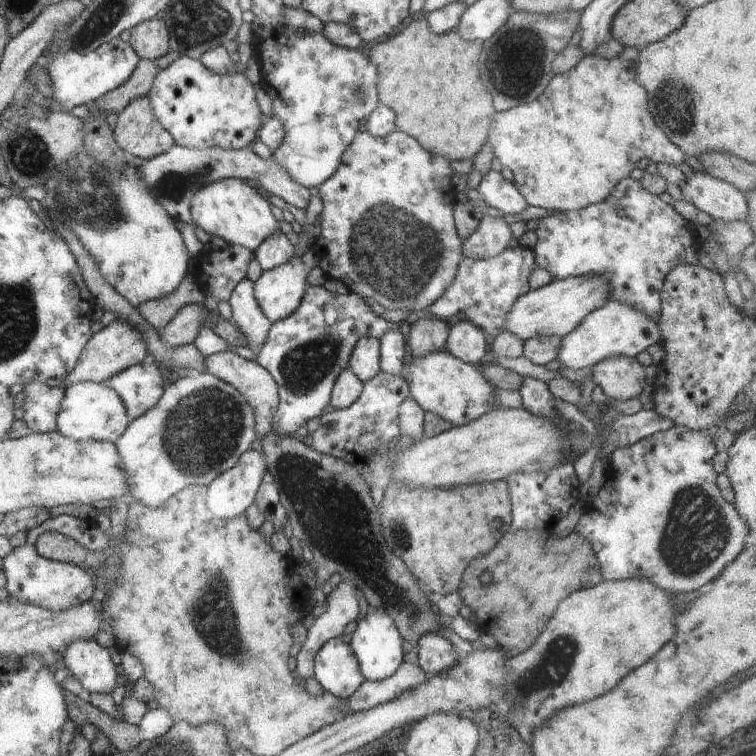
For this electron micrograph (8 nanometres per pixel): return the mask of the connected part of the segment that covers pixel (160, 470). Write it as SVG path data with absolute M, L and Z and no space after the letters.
M200 372L187 374L184 378L174 377L172 384L163 390L158 404L142 416L129 421L115 445L123 469L129 474L130 500L156 508L187 486L208 486L213 478L230 470L242 453L251 448L252 441L257 437L255 414L244 396L231 384Z

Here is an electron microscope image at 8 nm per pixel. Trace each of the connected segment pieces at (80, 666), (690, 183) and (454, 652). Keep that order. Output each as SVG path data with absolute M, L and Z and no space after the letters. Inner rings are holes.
M94 638L72 641L65 648L61 666L67 667L90 694L112 693L120 684L110 652Z
M693 172L685 176L678 184L684 200L692 202L701 213L706 214L710 219L723 221L739 221L747 218L749 211L747 199L735 186L724 182L724 180L713 177L708 173Z
M438 633L422 635L419 642L418 666L428 677L445 673L461 659L458 649Z

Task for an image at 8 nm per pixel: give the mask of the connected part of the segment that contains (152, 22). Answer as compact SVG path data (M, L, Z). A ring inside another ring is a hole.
M157 16L130 29L128 43L141 59L156 61L169 50L169 32L166 23Z

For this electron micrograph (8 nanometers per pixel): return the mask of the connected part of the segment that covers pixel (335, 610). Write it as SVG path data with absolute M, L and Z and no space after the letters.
M344 581L334 588L328 596L327 609L318 617L310 629L307 630L306 640L295 656L295 672L302 680L314 677L314 659L316 653L325 642L343 634L347 624L358 618L357 590Z

